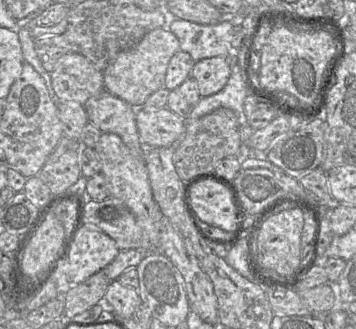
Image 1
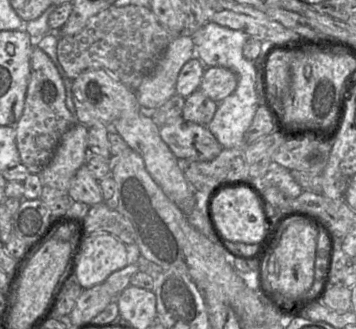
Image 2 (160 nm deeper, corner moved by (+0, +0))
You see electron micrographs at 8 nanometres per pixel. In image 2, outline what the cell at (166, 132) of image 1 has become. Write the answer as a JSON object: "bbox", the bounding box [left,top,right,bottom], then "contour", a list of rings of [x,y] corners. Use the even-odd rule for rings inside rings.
{"bbox":[160,117,224,161],"contour":[[[183,117],[161,126],[160,136],[178,159],[211,161],[224,149],[207,126]]]}

